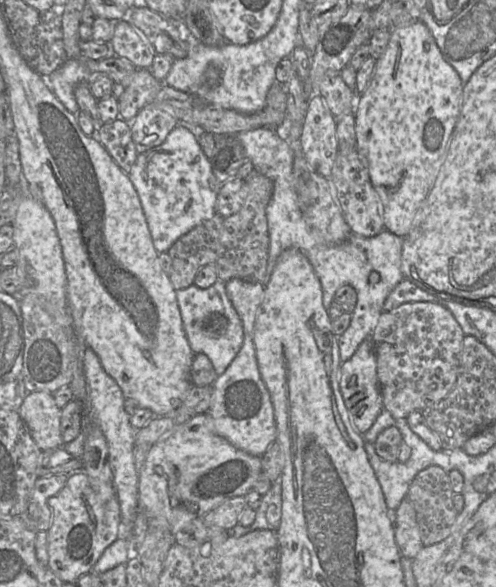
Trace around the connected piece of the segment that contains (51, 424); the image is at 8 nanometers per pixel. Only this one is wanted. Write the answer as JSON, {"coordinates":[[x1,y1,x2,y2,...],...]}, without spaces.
{"coordinates":[[43,391,28,393,19,409,32,438,43,452,63,446,61,410,53,394]]}

